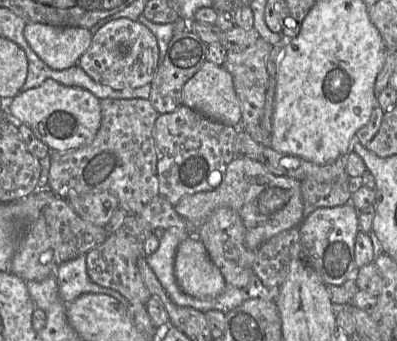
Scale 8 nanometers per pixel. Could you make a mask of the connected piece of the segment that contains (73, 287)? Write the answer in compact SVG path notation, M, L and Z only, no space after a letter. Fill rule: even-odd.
M86 255L63 262L56 272L61 300L67 305L83 294L105 294L128 307L128 301L119 292L94 283L87 274Z

